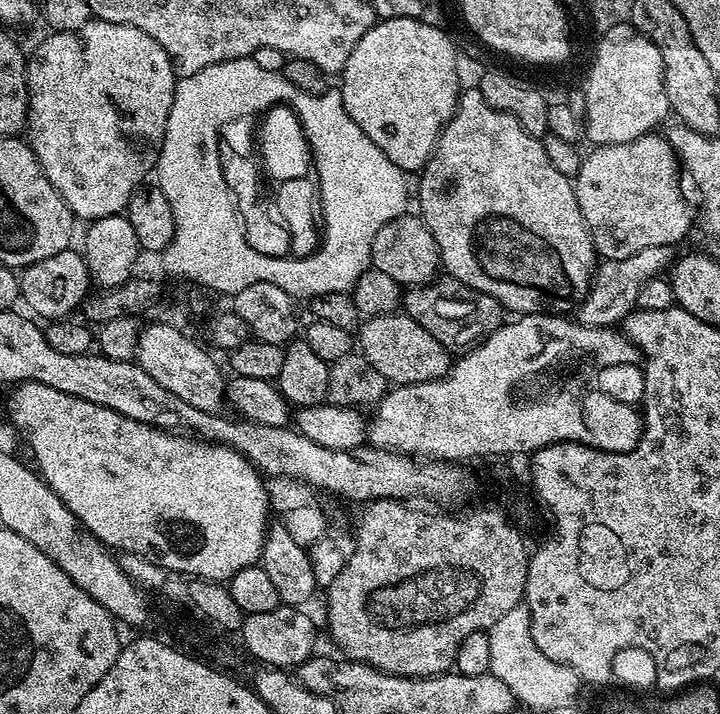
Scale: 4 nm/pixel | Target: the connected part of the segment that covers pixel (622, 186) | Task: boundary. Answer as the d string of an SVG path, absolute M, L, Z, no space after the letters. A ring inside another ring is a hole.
M658 134L642 135L637 140L593 147L592 153L585 155L580 162L578 174L574 177L574 187L578 198L578 210L586 222L596 247L597 257L604 260L621 260L646 250L646 246L673 246L694 228L694 208L684 201L680 193L682 165L676 158L676 151L669 146L667 139Z

